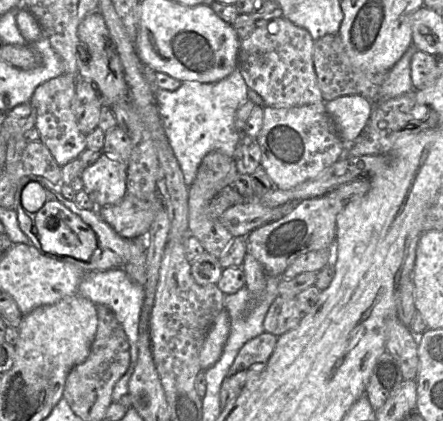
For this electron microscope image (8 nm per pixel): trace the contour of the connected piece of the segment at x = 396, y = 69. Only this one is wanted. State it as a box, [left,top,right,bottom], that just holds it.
[379,44,418,101]

